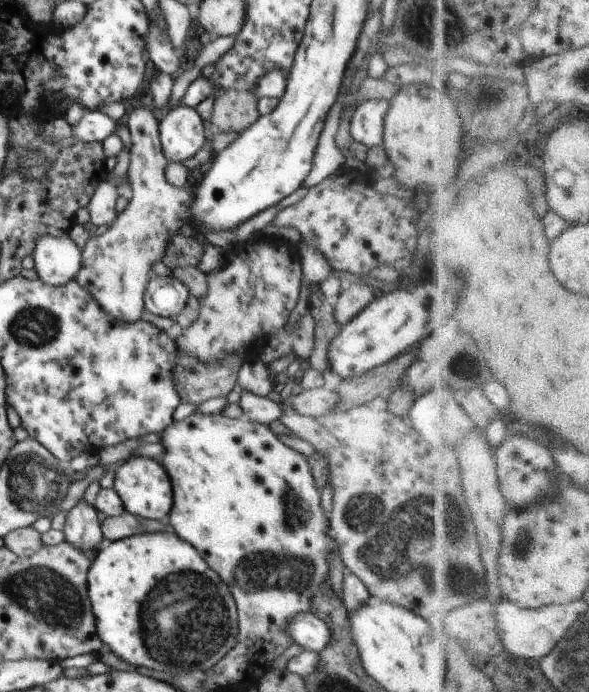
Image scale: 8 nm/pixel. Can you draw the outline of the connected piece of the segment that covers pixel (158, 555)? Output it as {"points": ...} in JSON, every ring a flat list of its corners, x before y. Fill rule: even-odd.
{"points":[[139,533,129,537,105,543,90,565,87,574,88,598,95,616,96,630,104,644,110,646,110,650,131,666,144,667,156,672,169,672,179,675,190,670,206,672,211,669,235,644,238,632,237,606,228,585,214,572,213,568,202,558,190,543,182,540,176,533]]}

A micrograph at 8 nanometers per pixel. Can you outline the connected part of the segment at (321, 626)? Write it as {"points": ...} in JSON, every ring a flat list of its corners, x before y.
{"points":[[312,612,298,613,289,622,287,631,296,644,317,653,322,652,332,640,327,622]]}

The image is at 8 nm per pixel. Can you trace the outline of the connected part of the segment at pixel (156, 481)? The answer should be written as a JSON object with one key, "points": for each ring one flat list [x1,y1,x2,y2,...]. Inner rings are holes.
{"points":[[134,455,116,470,113,489,122,499,125,510,145,519,162,520,170,514,173,488,164,465,156,459]]}

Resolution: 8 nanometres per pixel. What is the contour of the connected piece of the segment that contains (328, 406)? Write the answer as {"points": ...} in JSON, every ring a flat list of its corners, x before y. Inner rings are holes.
{"points":[[325,387,303,389,299,394,289,397,291,408,307,417,321,417,330,412,337,400,337,392]]}

